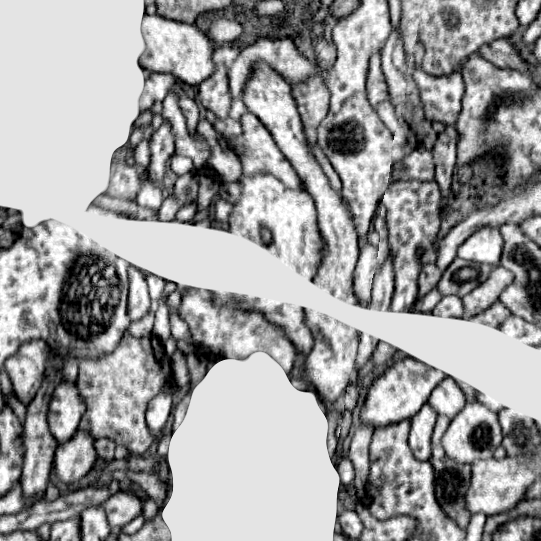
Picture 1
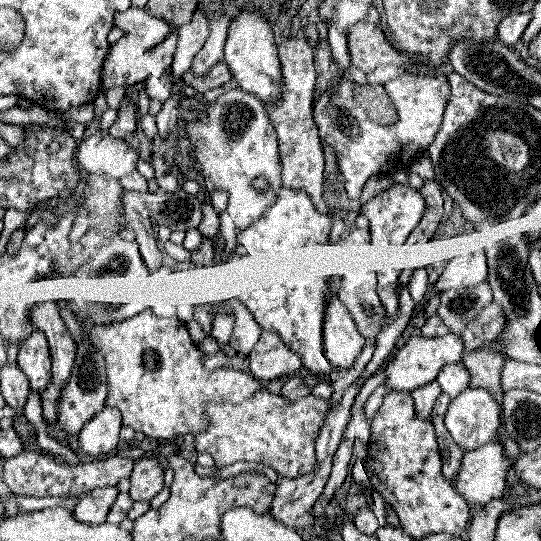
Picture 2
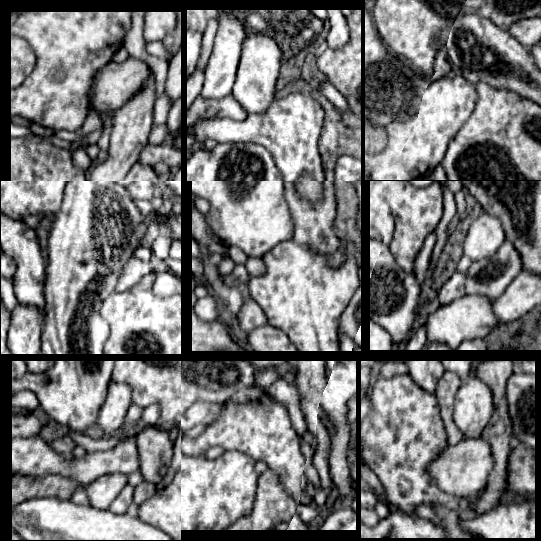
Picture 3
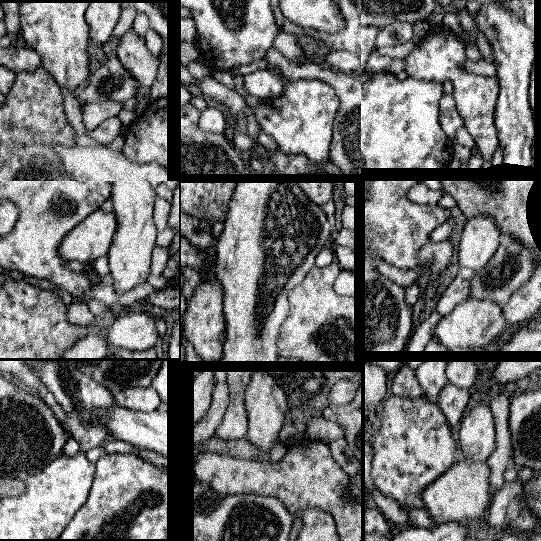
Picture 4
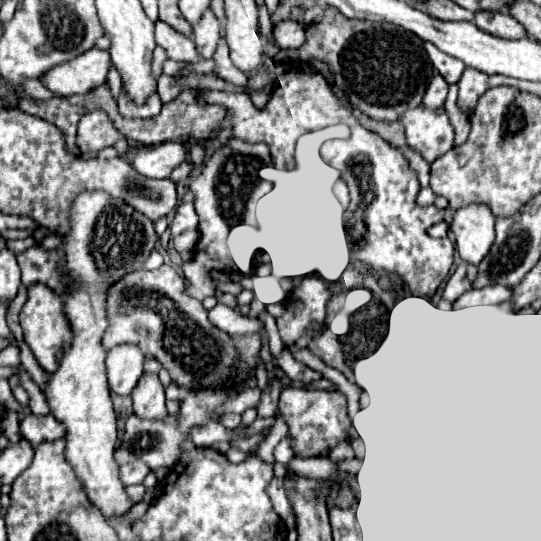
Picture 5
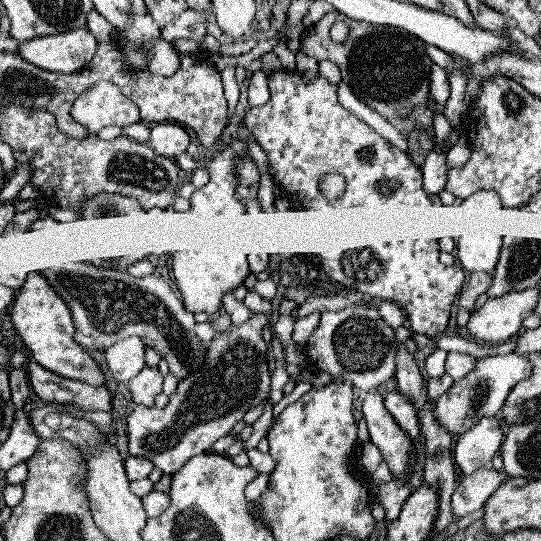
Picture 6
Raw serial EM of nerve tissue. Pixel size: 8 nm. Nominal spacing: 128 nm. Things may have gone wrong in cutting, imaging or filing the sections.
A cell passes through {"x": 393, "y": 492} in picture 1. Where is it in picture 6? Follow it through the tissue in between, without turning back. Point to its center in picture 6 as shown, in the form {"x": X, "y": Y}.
{"x": 404, "y": 412}

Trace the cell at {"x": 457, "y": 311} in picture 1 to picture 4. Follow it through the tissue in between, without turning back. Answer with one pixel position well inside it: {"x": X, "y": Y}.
{"x": 459, "y": 291}

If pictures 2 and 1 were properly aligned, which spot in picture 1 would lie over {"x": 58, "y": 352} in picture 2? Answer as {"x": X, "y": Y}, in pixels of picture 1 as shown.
{"x": 46, "y": 354}

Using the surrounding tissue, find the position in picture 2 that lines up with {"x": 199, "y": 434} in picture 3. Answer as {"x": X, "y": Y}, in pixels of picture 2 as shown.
{"x": 215, "y": 451}

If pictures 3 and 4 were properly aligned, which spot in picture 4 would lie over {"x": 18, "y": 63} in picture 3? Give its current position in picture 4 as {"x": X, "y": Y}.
{"x": 10, "y": 215}

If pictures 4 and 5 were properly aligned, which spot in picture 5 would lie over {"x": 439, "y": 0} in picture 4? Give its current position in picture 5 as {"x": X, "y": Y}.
{"x": 270, "y": 384}

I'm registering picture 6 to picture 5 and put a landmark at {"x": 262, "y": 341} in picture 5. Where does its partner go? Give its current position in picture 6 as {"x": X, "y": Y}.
{"x": 260, "y": 349}

